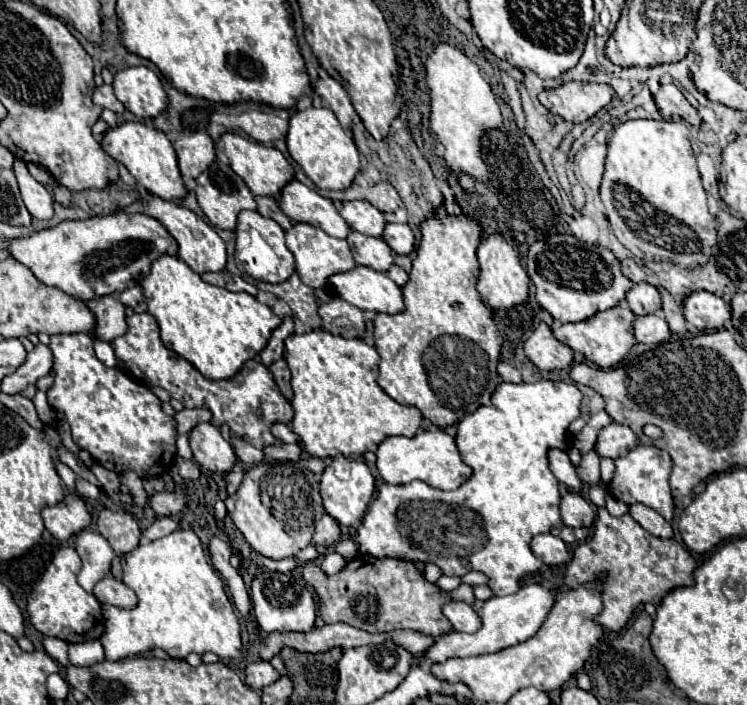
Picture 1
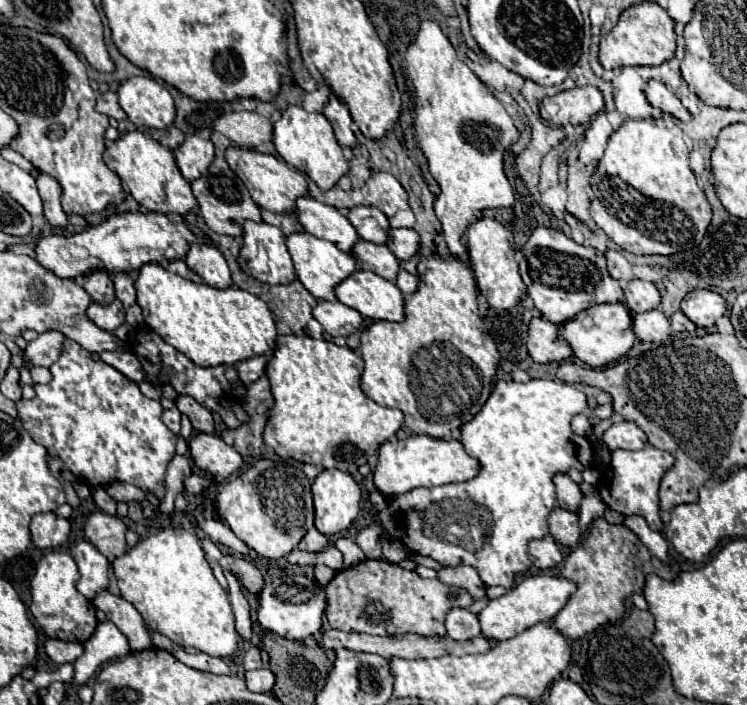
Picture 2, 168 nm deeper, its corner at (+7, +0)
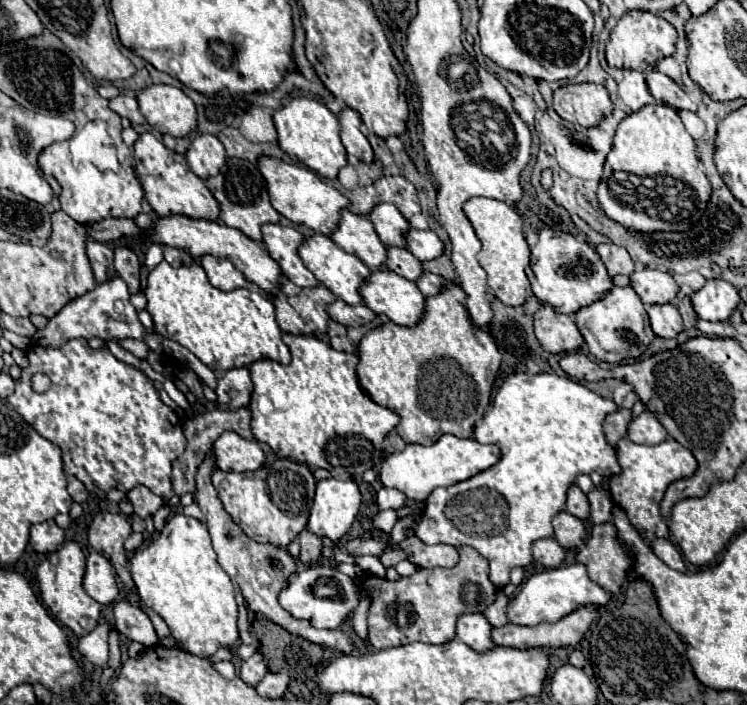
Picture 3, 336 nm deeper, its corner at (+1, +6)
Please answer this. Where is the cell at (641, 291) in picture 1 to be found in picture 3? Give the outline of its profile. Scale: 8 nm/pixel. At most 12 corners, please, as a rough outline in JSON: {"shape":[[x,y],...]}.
{"shape":[[636,270],[632,288],[644,304],[666,304],[678,294],[662,270]]}

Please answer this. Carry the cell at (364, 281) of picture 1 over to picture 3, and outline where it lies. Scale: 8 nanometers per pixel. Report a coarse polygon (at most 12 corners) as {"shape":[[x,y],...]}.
{"shape":[[390,270],[360,284],[368,308],[400,326],[418,324],[426,300]]}

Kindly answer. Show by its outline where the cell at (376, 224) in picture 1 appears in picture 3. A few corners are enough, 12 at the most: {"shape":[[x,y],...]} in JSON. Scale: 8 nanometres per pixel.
{"shape":[[376,204],[368,214],[386,246],[404,246],[408,220],[394,204]]}

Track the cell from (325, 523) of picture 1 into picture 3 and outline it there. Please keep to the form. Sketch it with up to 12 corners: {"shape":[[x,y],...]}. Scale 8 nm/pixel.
{"shape":[[310,530],[298,536],[302,562],[320,558],[322,538]]}

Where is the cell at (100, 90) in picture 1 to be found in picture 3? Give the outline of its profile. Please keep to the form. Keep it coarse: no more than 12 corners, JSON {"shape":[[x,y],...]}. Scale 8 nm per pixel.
{"shape":[[118,94],[108,104],[132,124],[142,124],[134,96]]}

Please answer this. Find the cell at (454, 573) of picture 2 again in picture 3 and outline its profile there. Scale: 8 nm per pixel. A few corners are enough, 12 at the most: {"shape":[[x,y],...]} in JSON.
{"shape":[[416,536],[398,546],[420,568],[454,568],[460,560],[448,544],[428,546]]}

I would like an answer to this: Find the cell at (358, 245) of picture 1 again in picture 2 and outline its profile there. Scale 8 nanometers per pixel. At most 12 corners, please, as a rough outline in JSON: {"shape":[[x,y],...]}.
{"shape":[[366,240],[354,246],[362,270],[390,282],[396,280],[400,260],[388,250]]}

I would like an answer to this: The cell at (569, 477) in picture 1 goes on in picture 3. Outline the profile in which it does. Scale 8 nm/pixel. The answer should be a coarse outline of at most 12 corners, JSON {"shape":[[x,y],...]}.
{"shape":[[572,484],[566,510],[580,520],[590,514],[586,494]]}

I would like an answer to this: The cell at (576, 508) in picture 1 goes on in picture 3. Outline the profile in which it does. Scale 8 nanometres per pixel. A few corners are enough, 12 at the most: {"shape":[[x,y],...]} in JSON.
{"shape":[[570,512],[552,520],[554,538],[562,548],[578,548],[586,526]]}

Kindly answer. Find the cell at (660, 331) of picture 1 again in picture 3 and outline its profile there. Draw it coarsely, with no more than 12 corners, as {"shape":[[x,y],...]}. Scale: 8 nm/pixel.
{"shape":[[672,304],[648,306],[660,338],[676,338],[682,318]]}

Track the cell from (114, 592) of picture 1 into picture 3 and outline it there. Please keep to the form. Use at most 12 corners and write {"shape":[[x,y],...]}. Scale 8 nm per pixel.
{"shape":[[114,604],[114,628],[144,646],[158,644],[140,606]]}

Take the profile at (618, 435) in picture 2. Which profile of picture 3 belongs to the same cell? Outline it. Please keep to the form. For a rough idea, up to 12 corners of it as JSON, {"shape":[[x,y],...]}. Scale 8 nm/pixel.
{"shape":[[648,410],[632,418],[628,438],[660,444],[668,434]]}

